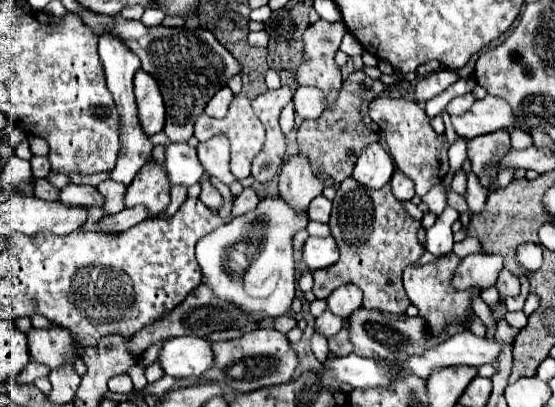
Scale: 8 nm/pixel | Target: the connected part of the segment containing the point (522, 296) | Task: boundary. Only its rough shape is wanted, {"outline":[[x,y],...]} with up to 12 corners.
{"outline":[[520,276],[520,294],[505,300],[509,312],[522,310],[529,295],[527,276]]}

